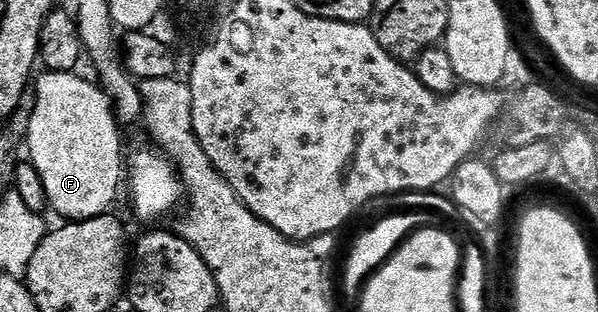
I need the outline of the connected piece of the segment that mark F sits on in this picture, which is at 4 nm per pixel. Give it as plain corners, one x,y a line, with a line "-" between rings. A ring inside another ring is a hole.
47,71
42,77
38,76
35,79
36,106
30,118
25,143
26,152
30,154
29,161
42,176
49,207
66,216
65,219
68,220
97,218
98,215
105,213
109,209
108,205
116,198
120,182
122,186
124,174
124,155
122,156
122,142
118,130
120,126
111,98
97,83
92,84
77,76
75,73

